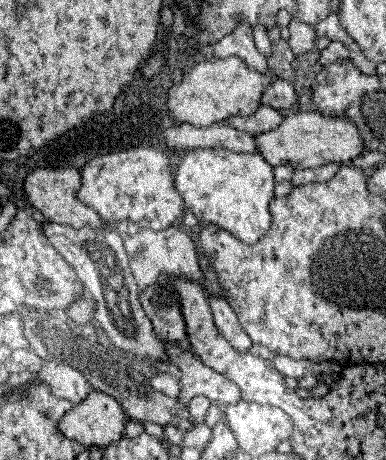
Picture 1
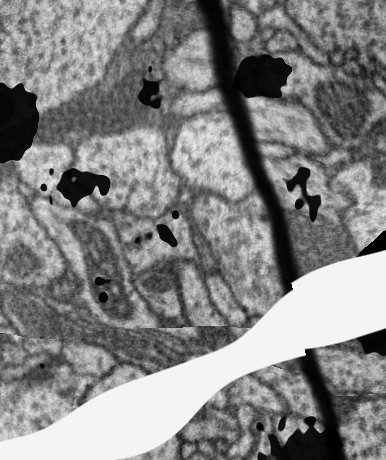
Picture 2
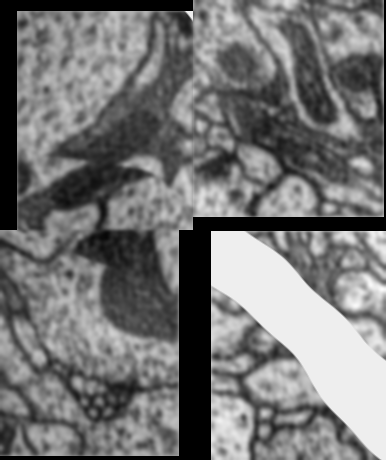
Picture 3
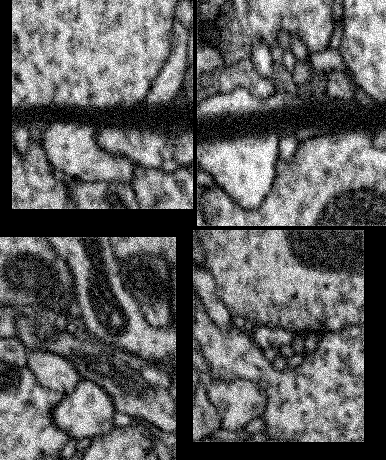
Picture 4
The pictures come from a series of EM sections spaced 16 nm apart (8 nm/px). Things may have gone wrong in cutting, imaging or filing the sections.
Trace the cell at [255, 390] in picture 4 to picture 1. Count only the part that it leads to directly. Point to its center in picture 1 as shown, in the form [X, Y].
[259, 427]

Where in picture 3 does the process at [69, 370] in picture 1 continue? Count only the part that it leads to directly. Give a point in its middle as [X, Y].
[259, 164]

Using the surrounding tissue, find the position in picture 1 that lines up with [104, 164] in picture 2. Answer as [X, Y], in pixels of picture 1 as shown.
[109, 180]

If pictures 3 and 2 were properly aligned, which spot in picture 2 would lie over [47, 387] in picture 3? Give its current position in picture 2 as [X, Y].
[302, 387]

